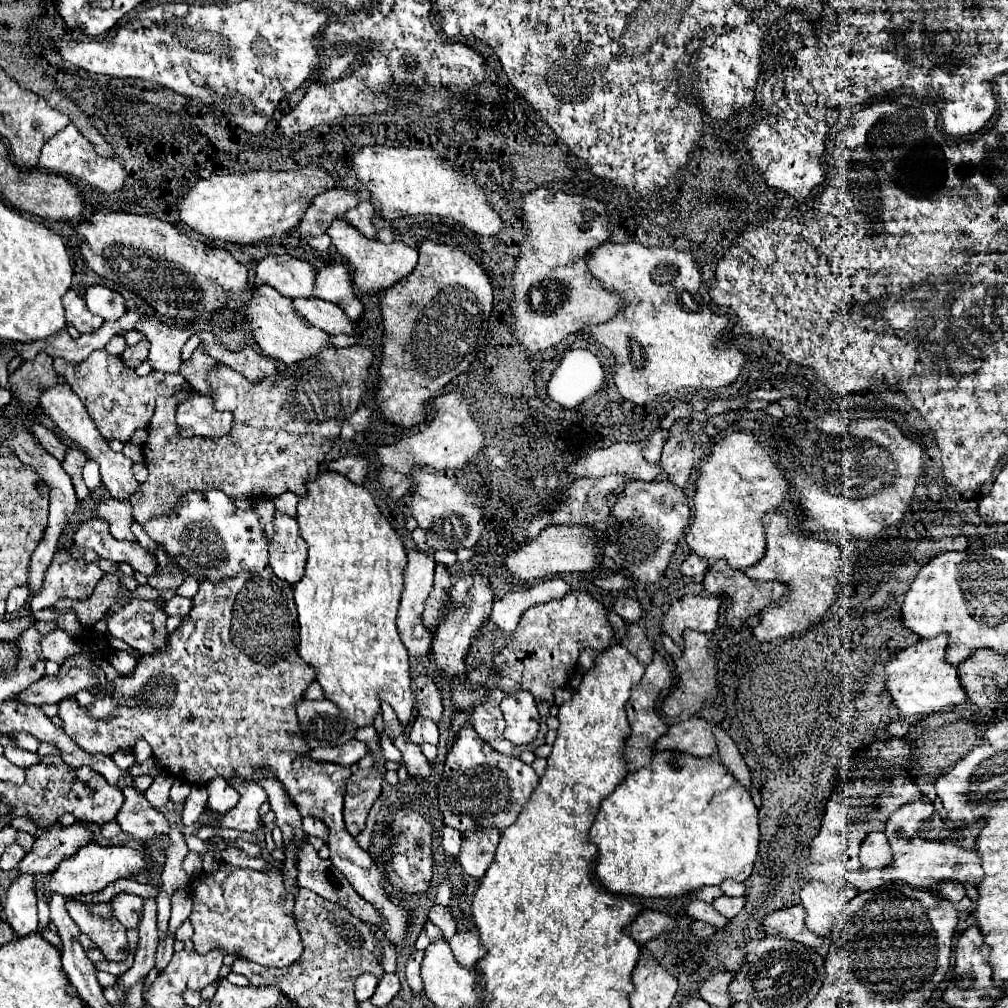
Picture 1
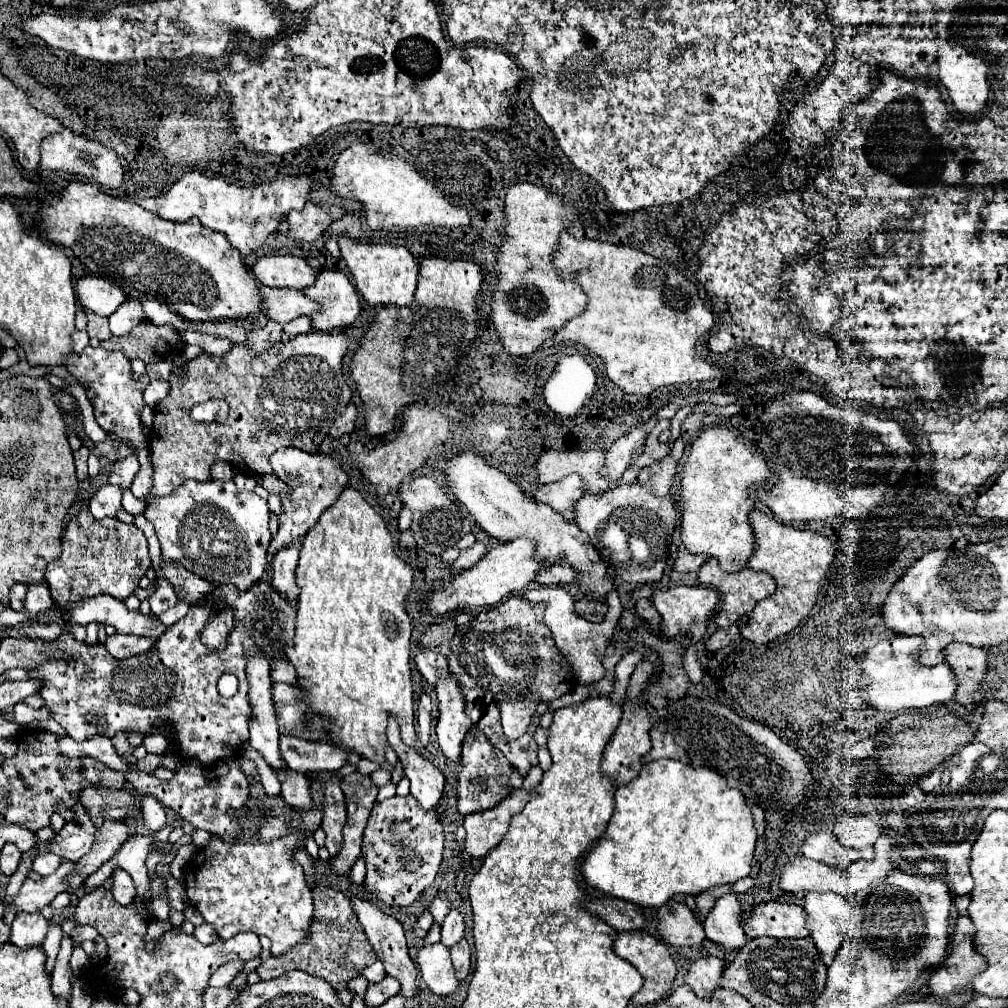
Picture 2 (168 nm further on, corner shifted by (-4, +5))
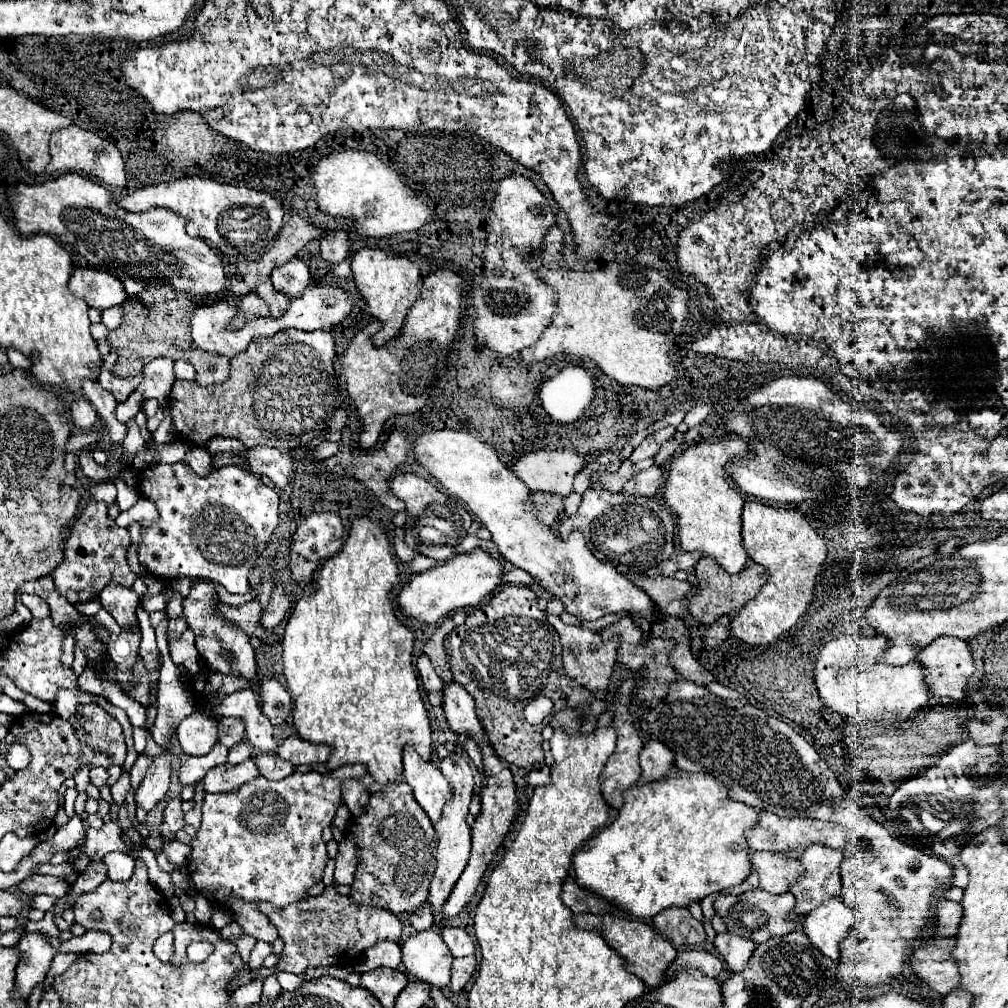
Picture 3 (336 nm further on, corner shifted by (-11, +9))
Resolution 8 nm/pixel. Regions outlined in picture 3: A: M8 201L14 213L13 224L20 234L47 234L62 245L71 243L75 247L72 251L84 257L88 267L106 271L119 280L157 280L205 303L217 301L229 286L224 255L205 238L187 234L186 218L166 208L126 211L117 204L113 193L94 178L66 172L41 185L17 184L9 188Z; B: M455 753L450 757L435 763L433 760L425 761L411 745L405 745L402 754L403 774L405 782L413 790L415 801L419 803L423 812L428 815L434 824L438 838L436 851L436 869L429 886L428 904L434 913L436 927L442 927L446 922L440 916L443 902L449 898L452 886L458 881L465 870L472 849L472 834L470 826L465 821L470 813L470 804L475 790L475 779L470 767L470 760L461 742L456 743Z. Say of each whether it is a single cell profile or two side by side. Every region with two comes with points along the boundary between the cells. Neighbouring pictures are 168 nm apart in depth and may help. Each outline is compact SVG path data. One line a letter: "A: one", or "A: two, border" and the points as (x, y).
A: one
B: two, border (437, 763), (438, 769), (450, 784), (451, 793), (440, 810), (438, 820), (433, 823)

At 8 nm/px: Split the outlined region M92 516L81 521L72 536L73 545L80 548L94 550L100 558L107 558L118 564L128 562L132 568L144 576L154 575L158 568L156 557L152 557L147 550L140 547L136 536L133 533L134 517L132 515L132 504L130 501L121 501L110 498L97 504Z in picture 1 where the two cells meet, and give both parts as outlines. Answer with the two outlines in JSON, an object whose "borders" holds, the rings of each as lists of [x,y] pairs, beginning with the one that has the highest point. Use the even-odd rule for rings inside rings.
{"borders":[[[[110,498],[97,505],[92,516],[106,521],[113,538],[137,542],[133,533],[134,517],[130,501]]],[[[88,516],[84,522],[81,521],[72,536],[72,541],[73,545],[77,547],[94,550],[100,558],[107,558],[107,560],[112,560],[112,562],[117,562],[118,564],[128,562],[132,568],[135,568],[135,570],[147,577],[154,575],[155,570],[158,568],[156,557],[152,557],[147,550],[140,547],[138,541],[113,538],[109,525],[98,517]]]]}

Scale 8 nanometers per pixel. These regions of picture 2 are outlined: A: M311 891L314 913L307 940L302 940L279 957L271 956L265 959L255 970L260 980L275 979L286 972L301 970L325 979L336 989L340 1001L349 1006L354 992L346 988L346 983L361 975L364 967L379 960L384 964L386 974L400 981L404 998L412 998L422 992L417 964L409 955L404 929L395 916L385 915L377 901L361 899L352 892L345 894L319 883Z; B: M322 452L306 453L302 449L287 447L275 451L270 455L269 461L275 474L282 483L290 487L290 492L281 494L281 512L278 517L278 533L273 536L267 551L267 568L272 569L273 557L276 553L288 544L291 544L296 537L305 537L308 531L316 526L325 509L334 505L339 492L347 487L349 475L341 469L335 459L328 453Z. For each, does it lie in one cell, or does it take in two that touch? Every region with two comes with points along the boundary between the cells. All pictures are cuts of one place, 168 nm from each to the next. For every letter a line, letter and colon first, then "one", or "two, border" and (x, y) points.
A: two, border (347, 893), (356, 919), (363, 928), (377, 959)
B: one

